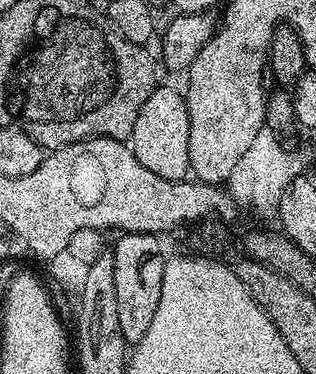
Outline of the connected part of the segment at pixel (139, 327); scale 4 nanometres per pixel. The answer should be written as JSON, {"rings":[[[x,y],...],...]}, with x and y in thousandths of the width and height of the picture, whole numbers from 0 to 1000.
{"rings":[[[386,623],[377,636],[354,655],[367,703],[367,842],[380,842],[380,896],[392,896],[402,925],[421,928],[456,906],[481,842],[494,842],[532,676],[513,668],[516,636],[494,623]]]}

